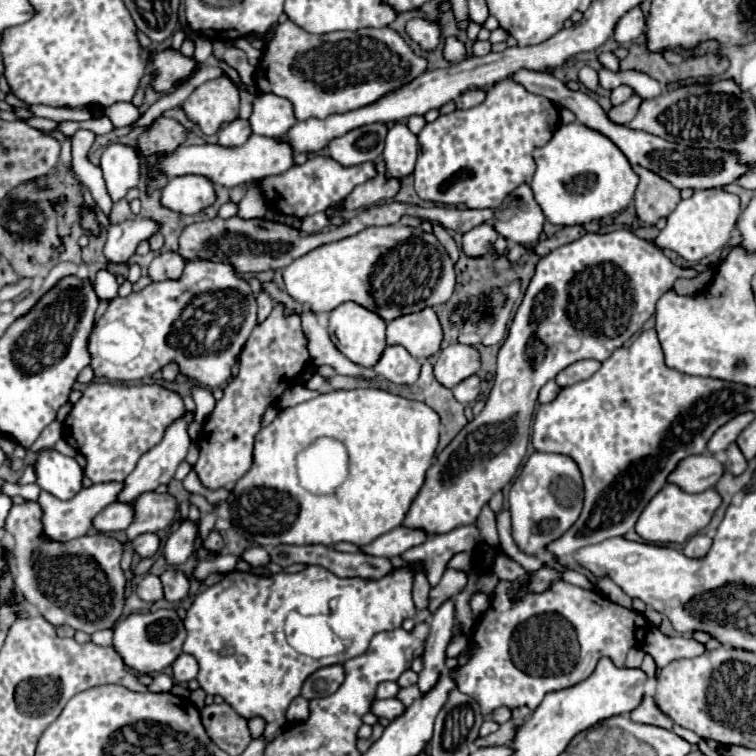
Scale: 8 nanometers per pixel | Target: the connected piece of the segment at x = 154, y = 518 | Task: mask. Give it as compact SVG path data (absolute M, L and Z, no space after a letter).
M144 492L136 498L134 510L134 522L126 528L128 540L134 540L144 532L160 532L168 528L176 518L176 500L170 494Z

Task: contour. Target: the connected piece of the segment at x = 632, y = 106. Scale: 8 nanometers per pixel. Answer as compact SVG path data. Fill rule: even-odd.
M634 94L630 100L626 100L626 104L620 104L620 106L614 106L610 112L608 112L608 118L614 122L614 124L630 124L630 120L636 116L638 112L638 106L640 106L642 98L638 94Z

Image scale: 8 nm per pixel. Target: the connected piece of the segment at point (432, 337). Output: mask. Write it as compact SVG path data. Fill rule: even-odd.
M432 308L394 318L386 324L386 342L404 346L414 358L430 358L440 350L442 328Z

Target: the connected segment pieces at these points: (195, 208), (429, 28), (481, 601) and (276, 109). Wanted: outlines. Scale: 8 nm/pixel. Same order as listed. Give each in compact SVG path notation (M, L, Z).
M178 176L162 190L162 204L180 214L198 214L212 206L214 200L216 190L206 176Z
M414 18L406 24L406 32L408 36L420 44L420 48L424 50L432 50L438 46L438 36L440 36L440 24L438 22L430 22L430 20L422 20L422 18Z
M476 594L474 598L472 598L472 602L470 602L470 606L472 606L472 612L474 612L474 616L480 616L488 606L490 606L490 596L488 594Z
M258 92L252 102L252 114L248 122L254 134L278 138L296 124L296 116L290 100L272 92Z

